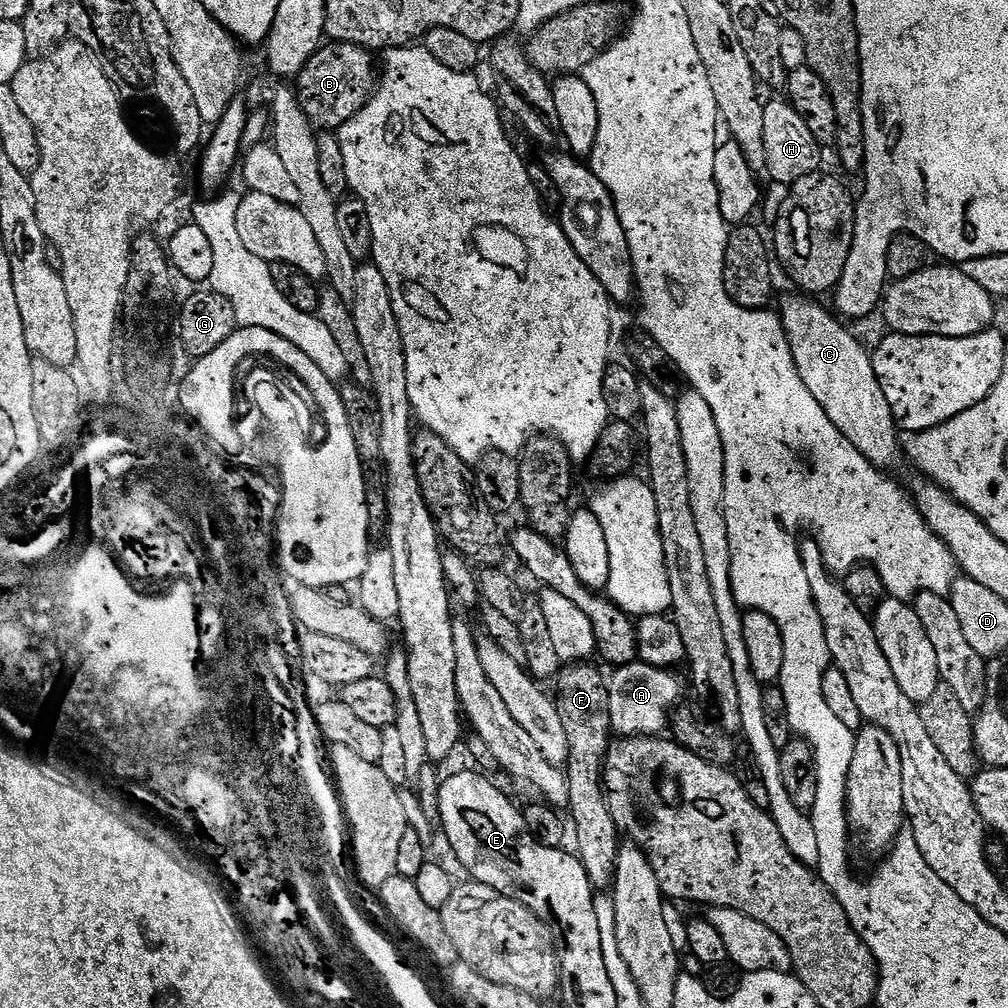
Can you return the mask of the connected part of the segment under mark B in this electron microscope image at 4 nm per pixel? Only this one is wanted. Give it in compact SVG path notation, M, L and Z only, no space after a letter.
M325 43L316 49L316 53L302 66L300 75L295 77L294 88L300 98L300 106L308 123L316 130L339 130L354 114L361 112L378 83L378 64L372 61L373 53L367 48L359 48L353 44Z

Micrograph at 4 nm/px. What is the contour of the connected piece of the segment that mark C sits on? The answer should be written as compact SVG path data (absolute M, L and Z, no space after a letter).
M800 299L804 300L786 301L781 308L778 308L778 315L784 324L784 333L792 351L794 366L802 382L806 382L806 390L814 394L814 402L822 406L826 418L830 418L830 422L834 422L834 426L838 428L838 434L842 434L842 438L846 438L846 442L850 442L850 446L854 446L854 450L858 450L862 458L866 458L875 468L881 470L898 467L900 460L902 461L901 437L898 435L896 419L892 417L892 411L886 402L886 394L882 394L882 386L878 386L869 349L864 349L843 328L845 325L831 311L828 313L822 305L815 304L812 301L815 299Z

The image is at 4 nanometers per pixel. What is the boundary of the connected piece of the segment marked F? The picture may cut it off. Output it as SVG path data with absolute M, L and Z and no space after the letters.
M572 662L561 667L554 680L554 699L568 747L566 812L567 815L572 815L571 831L572 828L576 831L574 852L580 857L593 889L608 890L614 883L618 851L618 833L609 816L608 797L604 790L604 755L608 751L613 731L608 713L608 685L605 673L600 673L590 665L588 662Z

